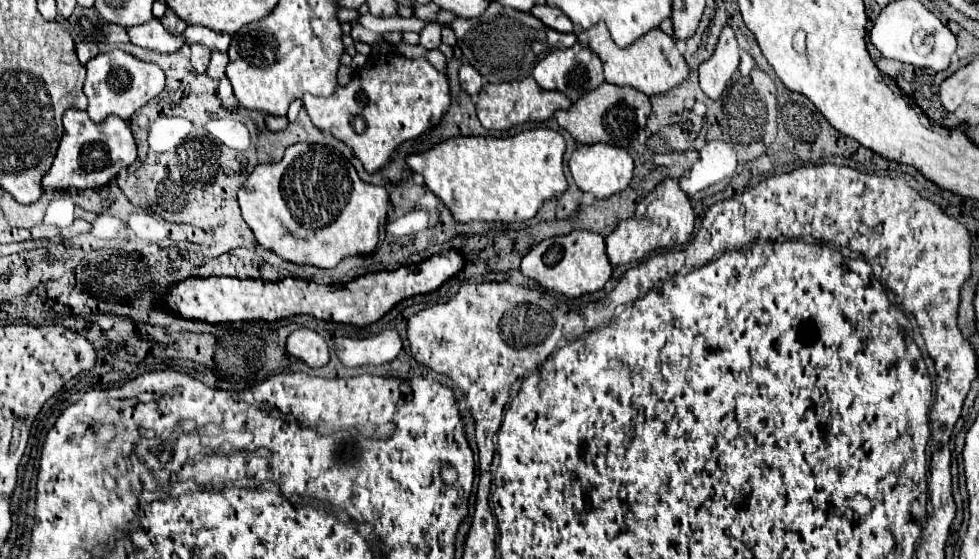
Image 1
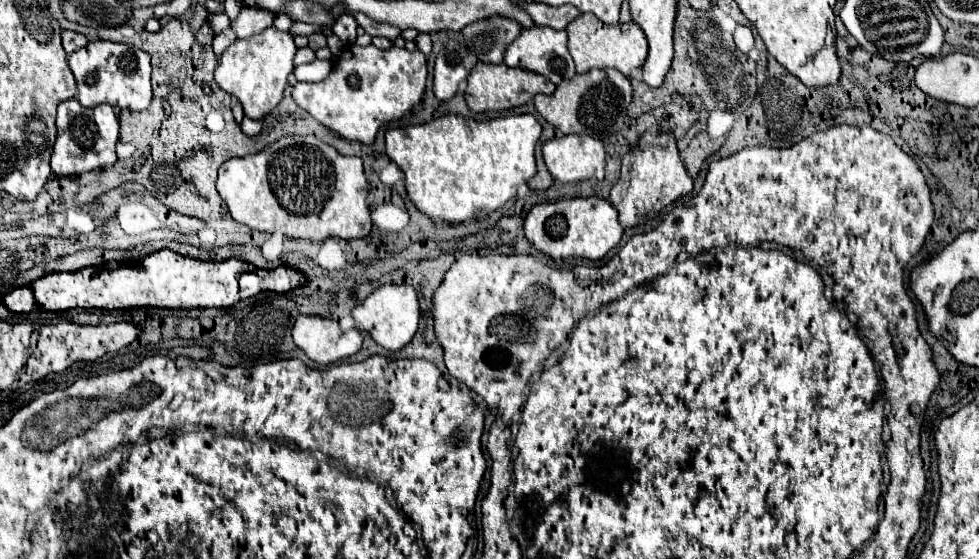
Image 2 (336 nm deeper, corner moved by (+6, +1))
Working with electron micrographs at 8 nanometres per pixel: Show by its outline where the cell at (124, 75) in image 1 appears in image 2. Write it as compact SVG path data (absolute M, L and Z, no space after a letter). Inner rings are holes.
M91 40L81 50L67 56L67 64L77 80L79 102L87 108L109 104L115 110L145 110L151 104L151 56L135 46L109 40Z

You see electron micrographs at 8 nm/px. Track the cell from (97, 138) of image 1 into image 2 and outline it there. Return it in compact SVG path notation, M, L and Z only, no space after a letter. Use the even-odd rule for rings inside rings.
M77 98L65 100L57 108L57 140L53 146L51 168L57 176L79 176L95 168L115 164L115 144L119 142L119 120L109 104L83 108Z

